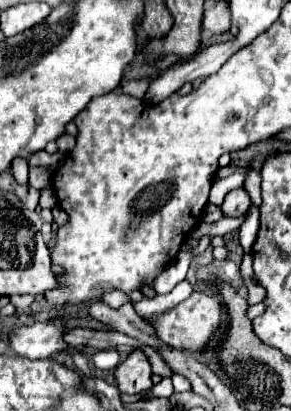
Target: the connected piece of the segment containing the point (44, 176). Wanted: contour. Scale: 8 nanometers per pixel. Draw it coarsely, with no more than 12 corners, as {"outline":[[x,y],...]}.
{"outline":[[31,167],[29,185],[33,189],[51,187],[51,173]]}

